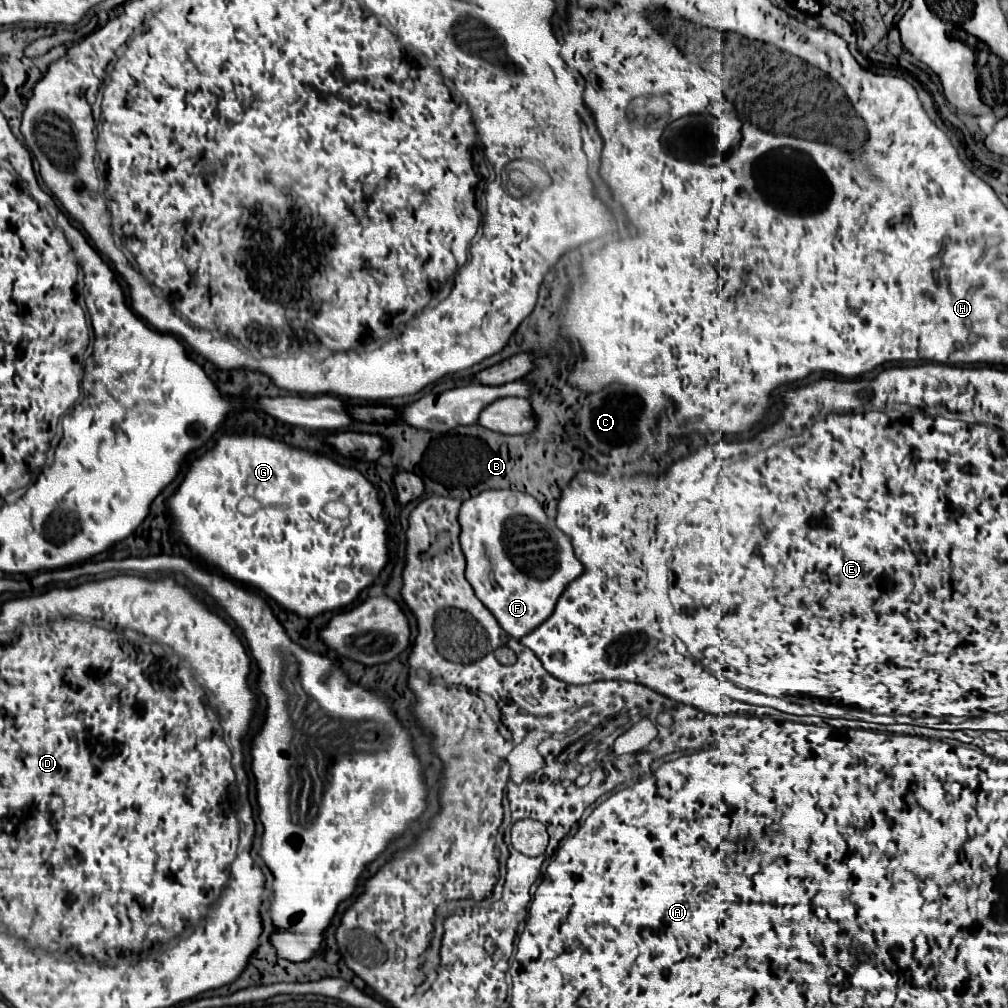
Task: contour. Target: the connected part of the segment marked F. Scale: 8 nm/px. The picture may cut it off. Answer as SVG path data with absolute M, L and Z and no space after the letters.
M485 490L463 502L459 524L459 540L467 558L465 576L477 598L513 638L523 638L535 630L535 626L543 624L553 614L567 584L583 572L569 536L547 518L541 504L525 492Z

